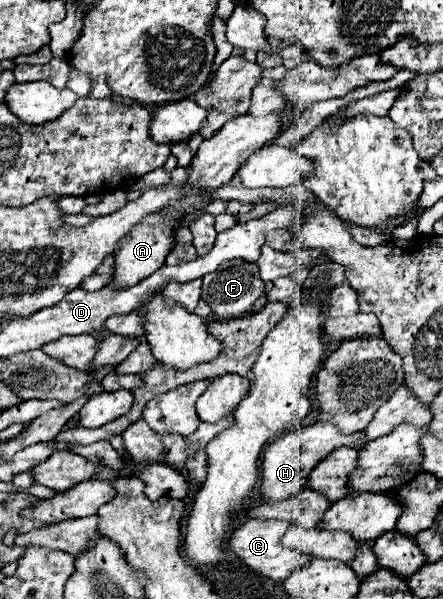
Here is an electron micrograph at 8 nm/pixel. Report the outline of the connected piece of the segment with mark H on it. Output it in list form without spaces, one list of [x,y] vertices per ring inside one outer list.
[[[316,422],[312,426],[304,426],[296,432],[288,432],[284,436],[280,436],[278,440],[274,440],[266,448],[266,452],[262,456],[262,464],[260,464],[262,476],[260,476],[260,490],[258,492],[260,492],[262,500],[264,502],[278,502],[278,500],[288,500],[290,496],[298,494],[306,486],[306,480],[308,480],[312,468],[338,446],[362,448],[364,446],[362,432],[344,436],[336,428],[332,428],[332,424]]]

